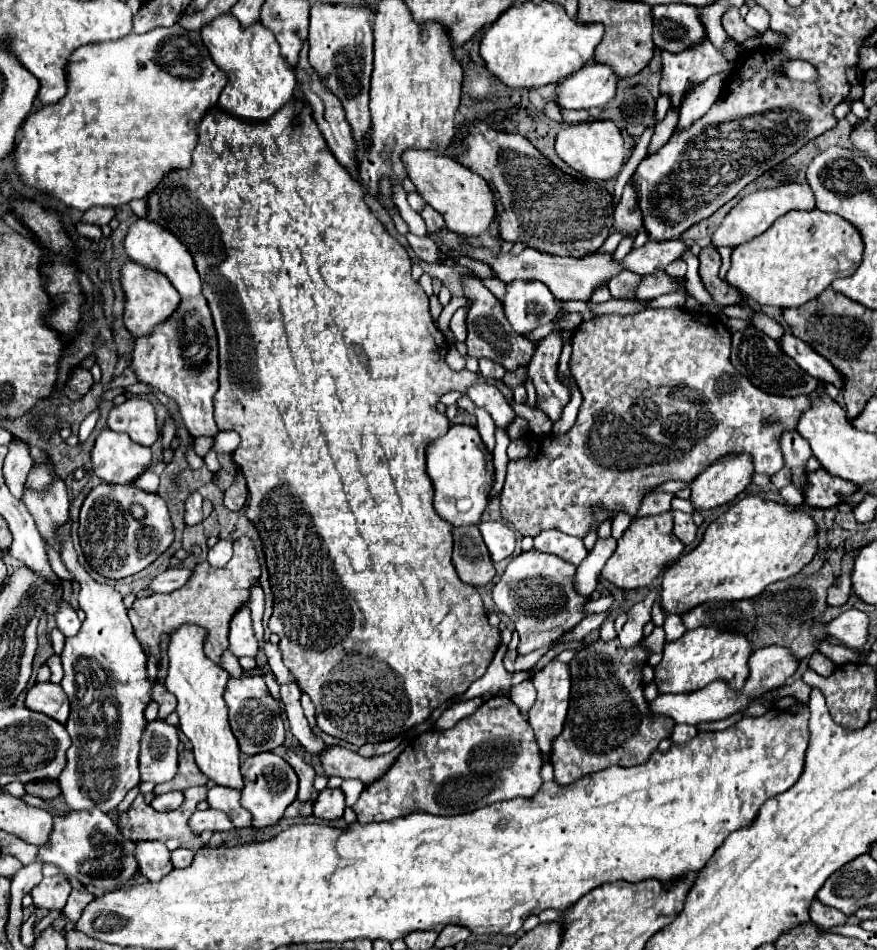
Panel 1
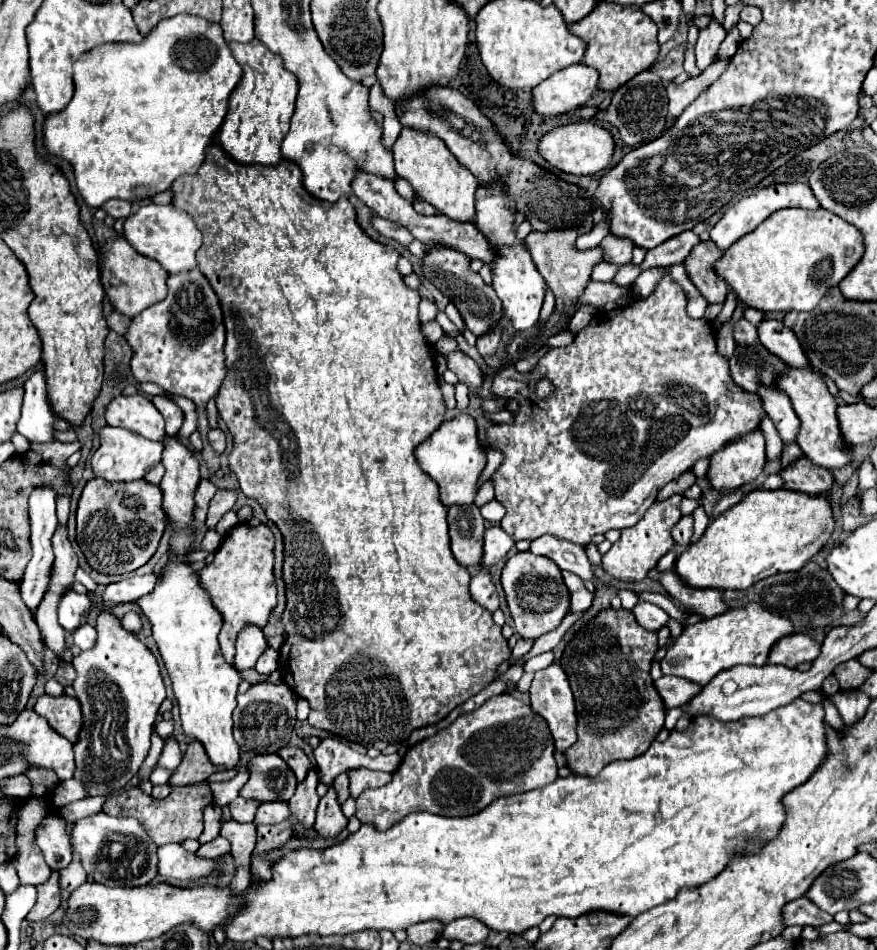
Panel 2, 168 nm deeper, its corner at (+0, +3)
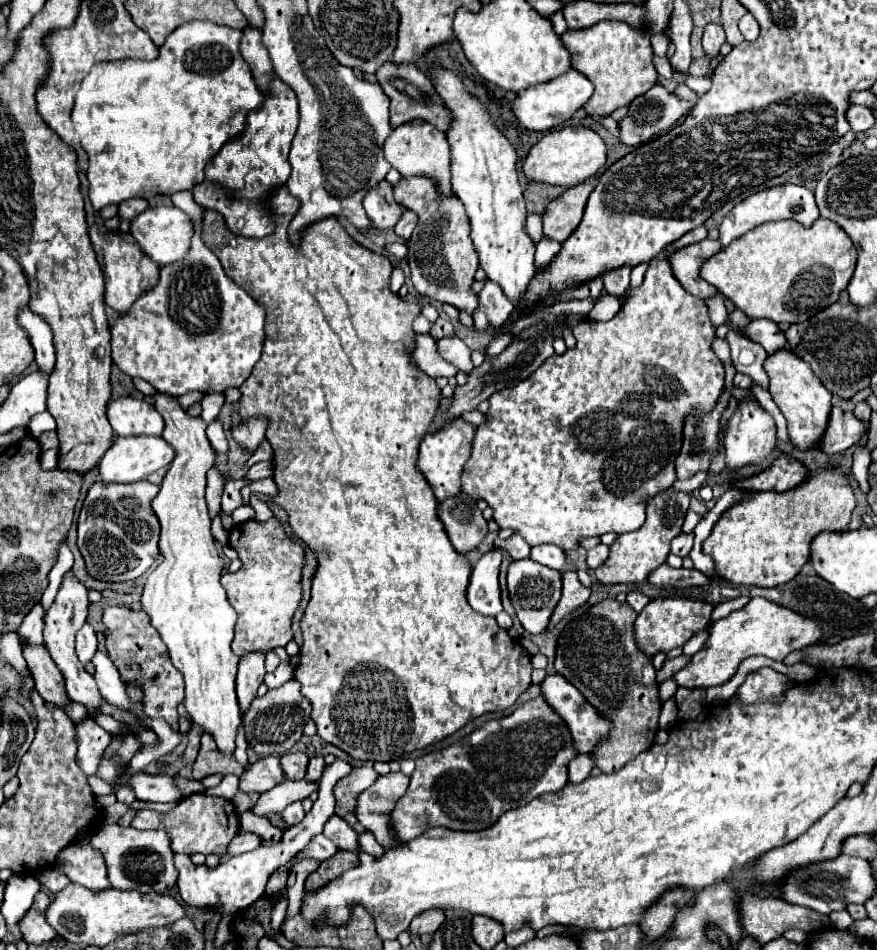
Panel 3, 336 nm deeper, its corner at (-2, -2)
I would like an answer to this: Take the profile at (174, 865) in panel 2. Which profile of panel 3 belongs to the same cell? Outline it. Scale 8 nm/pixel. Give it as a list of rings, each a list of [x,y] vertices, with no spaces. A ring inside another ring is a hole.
[[[336,759],[332,765],[328,765],[324,769],[322,779],[320,779],[322,785],[318,791],[318,801],[314,803],[312,811],[306,813],[306,817],[300,823],[286,829],[280,843],[276,843],[276,845],[258,847],[258,849],[254,849],[250,853],[242,853],[238,857],[224,857],[220,861],[220,865],[214,869],[208,869],[206,865],[194,865],[190,855],[174,855],[174,865],[178,869],[178,883],[176,885],[178,885],[178,891],[180,891],[180,897],[184,899],[184,903],[190,907],[198,907],[202,911],[204,909],[218,911],[220,915],[232,915],[232,913],[242,911],[248,905],[256,903],[262,897],[262,893],[266,891],[266,883],[268,883],[270,875],[280,865],[286,865],[290,859],[294,859],[310,843],[312,837],[322,833],[326,821],[334,815],[336,801],[332,797],[332,789],[336,785],[336,781],[350,771],[352,771],[352,767],[342,759]]]

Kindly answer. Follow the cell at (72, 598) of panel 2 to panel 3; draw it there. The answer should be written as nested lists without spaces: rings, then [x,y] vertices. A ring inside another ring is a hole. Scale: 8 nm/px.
[[[84,623],[80,633],[76,633],[76,655],[78,655],[80,663],[86,665],[92,661],[94,653],[96,653],[96,633],[94,633],[92,625]]]

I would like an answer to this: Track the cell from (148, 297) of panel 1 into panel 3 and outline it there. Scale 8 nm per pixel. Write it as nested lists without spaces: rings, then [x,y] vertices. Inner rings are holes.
[[[94,223],[90,227],[90,239],[92,239],[94,251],[96,251],[100,269],[104,273],[104,281],[106,281],[104,303],[118,313],[126,313],[130,305],[136,301],[136,297],[140,297],[142,293],[146,293],[148,289],[156,285],[160,267],[152,263],[152,259],[140,249],[140,245],[136,245],[134,237],[130,235],[124,235],[120,231],[108,231],[104,225]]]

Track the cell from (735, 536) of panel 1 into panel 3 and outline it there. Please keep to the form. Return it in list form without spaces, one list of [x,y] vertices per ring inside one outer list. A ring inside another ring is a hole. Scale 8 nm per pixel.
[[[818,469],[810,473],[810,477],[784,493],[764,491],[750,493],[746,499],[734,503],[730,509],[722,513],[718,523],[714,525],[710,537],[704,541],[704,553],[714,557],[716,571],[724,577],[724,581],[734,585],[756,585],[756,587],[776,587],[786,581],[792,581],[808,561],[808,545],[812,537],[820,531],[844,531],[850,523],[852,511],[856,507],[856,497],[848,481],[848,473],[842,469]]]

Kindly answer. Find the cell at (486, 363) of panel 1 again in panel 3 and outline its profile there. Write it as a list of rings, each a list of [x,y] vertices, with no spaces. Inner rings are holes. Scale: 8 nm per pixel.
[[[486,279],[484,289],[478,293],[478,307],[474,311],[474,327],[500,327],[508,321],[514,305],[504,297],[504,291],[494,281]]]

